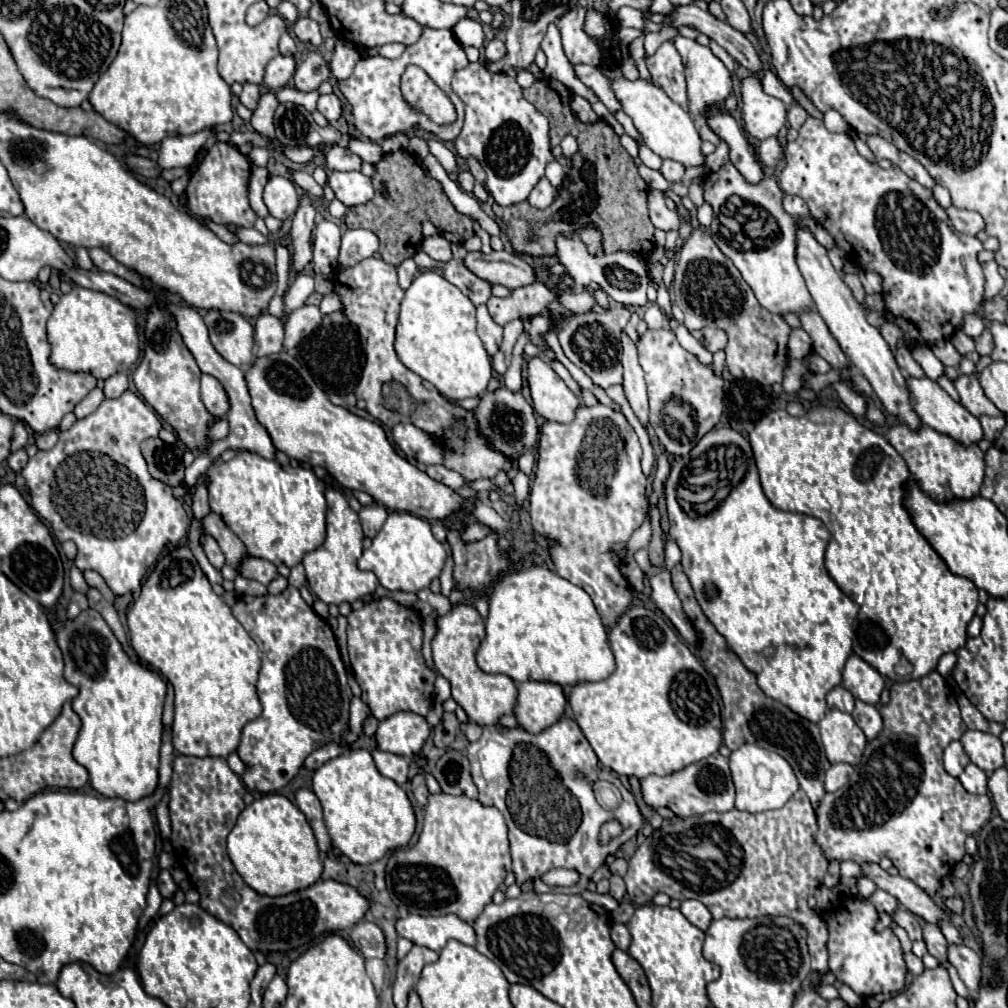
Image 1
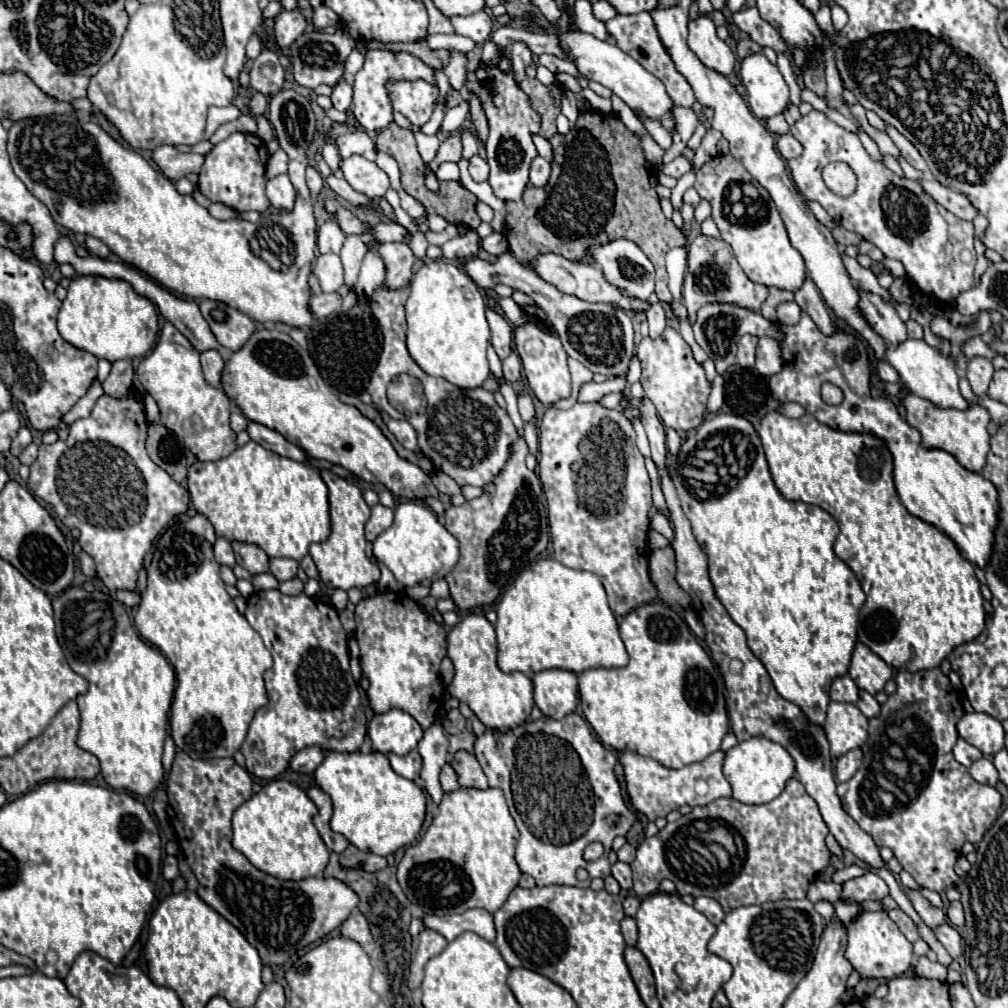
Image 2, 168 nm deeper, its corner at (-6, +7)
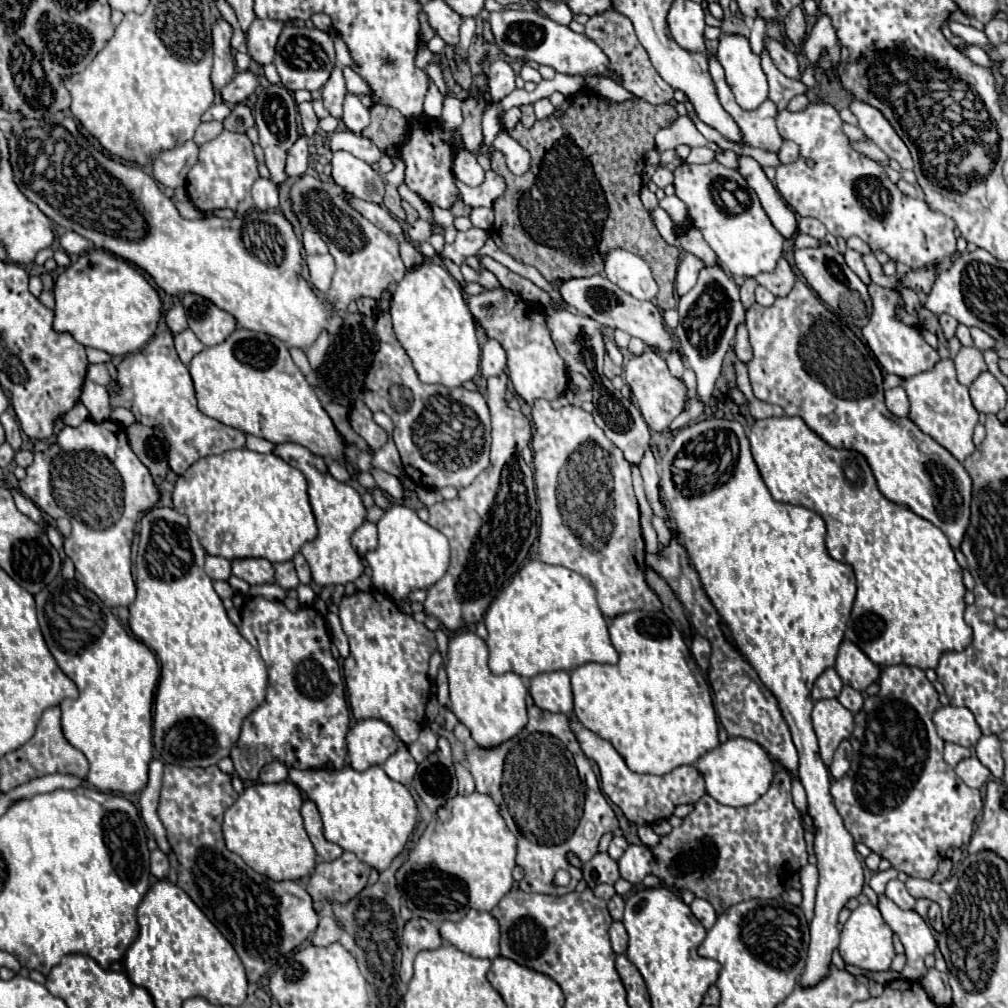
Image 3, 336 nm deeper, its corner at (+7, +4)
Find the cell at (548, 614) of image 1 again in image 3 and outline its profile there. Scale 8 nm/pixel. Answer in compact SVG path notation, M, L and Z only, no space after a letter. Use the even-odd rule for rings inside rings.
M541 560L527 562L513 578L513 582L495 598L485 614L487 626L487 648L489 648L489 668L495 674L515 672L523 678L533 678L543 672L557 670L575 670L587 662L599 664L615 664L619 660L617 650L613 648L607 632L607 622L597 606L593 584L581 574L565 568L545 564Z

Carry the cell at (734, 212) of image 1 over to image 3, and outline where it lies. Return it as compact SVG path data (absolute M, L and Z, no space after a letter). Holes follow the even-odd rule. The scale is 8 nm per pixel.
M715 160L711 164L679 164L673 174L675 196L685 202L693 226L703 234L707 244L719 256L719 262L725 270L739 278L755 278L759 272L771 272L775 268L783 252L783 238L769 222L769 216L765 214L757 194L745 184L737 170L725 168ZM723 178L725 182L731 180L739 184L739 190L733 192L737 200L735 208L727 208L721 200Z

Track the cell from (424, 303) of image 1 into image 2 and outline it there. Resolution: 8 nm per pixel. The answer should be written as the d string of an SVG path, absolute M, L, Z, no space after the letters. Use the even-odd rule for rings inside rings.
M428 261L424 263L410 283L410 297L406 301L406 343L412 359L420 365L422 371L426 371L432 377L440 377L450 381L452 385L460 389L472 389L482 387L482 383L490 375L486 349L490 345L490 327L484 317L486 301L482 291L476 287L476 283L460 269L460 265L444 263L444 261Z

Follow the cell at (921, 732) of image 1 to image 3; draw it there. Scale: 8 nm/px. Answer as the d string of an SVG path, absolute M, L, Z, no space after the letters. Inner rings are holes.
M905 664L885 666L879 678L879 688L879 694L869 698L861 712L855 714L855 730L849 738L853 746L851 768L843 778L833 780L831 794L839 814L843 816L845 828L851 832L855 842L867 844L875 854L887 858L899 872L929 880L949 846L961 848L963 844L969 844L973 822L983 810L983 800L979 790L969 788L943 760L943 740L935 732L935 724L931 720L933 712L941 704L925 672Z

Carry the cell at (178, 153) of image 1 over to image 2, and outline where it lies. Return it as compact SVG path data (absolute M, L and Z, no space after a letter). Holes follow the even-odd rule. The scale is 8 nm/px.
M230 105L230 107L212 107L212 109L208 111L208 125L206 125L204 139L210 139L212 133L214 133L220 125L224 125L224 123L228 123L228 121L234 121L234 119L238 119L238 117L240 117L240 109L234 107L234 105Z

